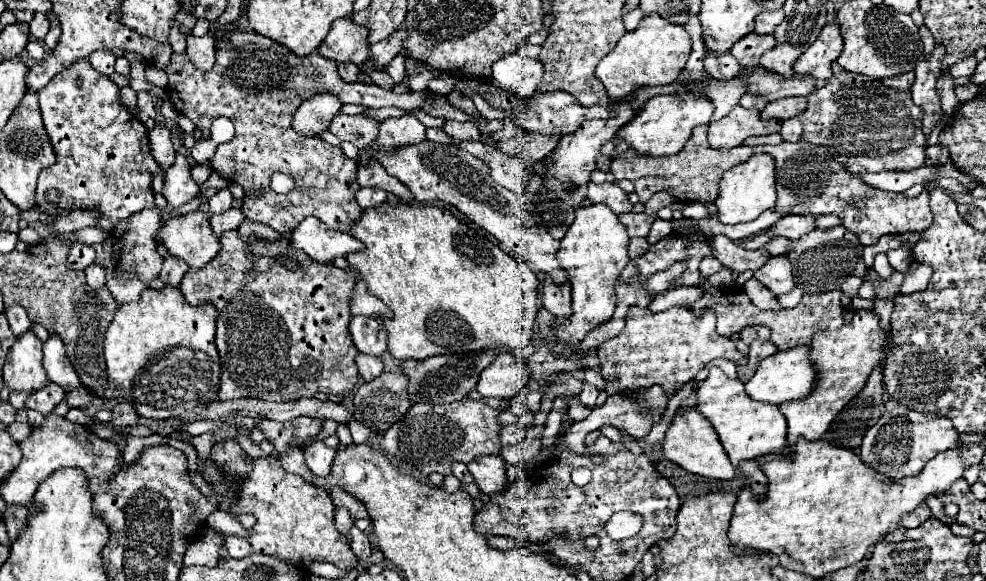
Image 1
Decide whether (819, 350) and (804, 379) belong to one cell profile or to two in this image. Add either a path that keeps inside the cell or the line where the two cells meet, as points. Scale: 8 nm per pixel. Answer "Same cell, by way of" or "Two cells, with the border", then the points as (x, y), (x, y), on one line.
Two cells, with the border (778, 405), (790, 400), (803, 398), (805, 395), (810, 394), (815, 386), (815, 370), (808, 358), (809, 347)

